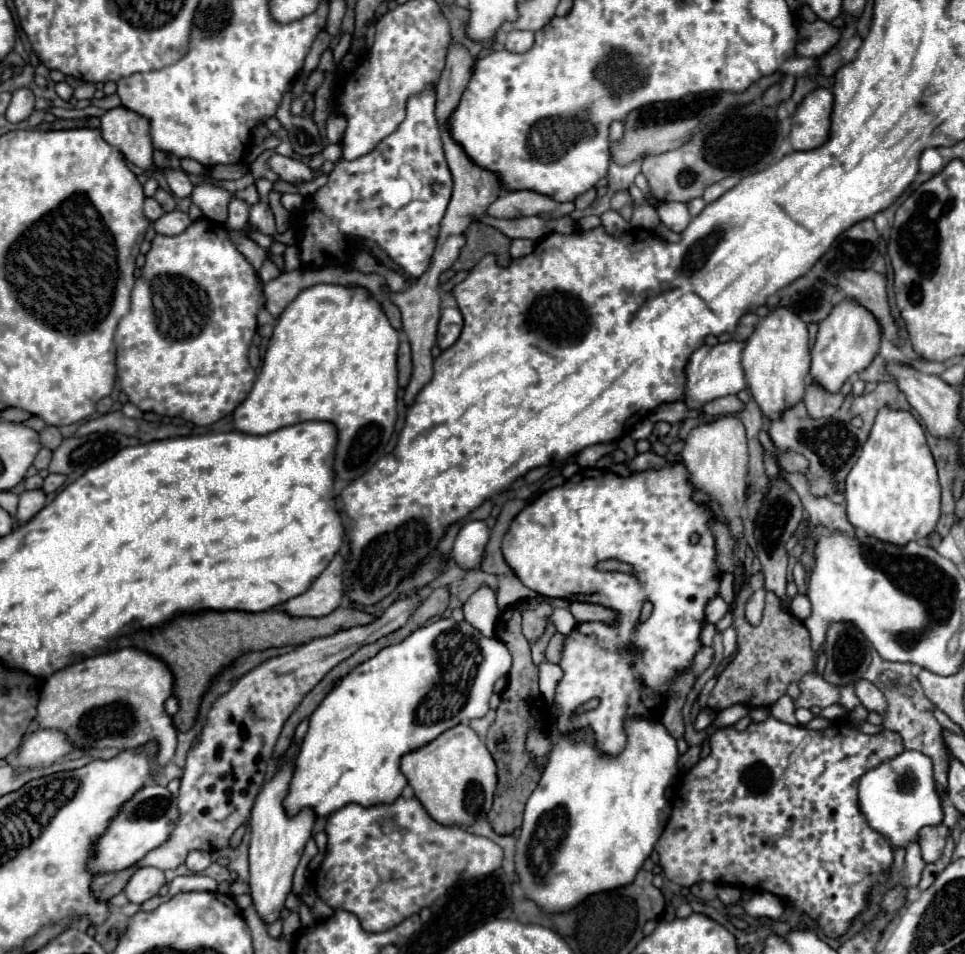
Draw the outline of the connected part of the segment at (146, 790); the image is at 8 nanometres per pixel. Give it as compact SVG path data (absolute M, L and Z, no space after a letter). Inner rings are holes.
M148 783L144 785L124 807L120 809L118 817L112 819L108 831L98 839L94 847L94 857L90 859L92 873L106 873L106 871L120 871L136 861L140 861L148 851L164 845L176 823L178 823L178 797L172 795L166 787Z

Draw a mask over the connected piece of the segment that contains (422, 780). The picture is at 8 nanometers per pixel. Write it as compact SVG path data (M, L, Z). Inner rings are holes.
M456 725L444 731L428 745L408 753L400 761L400 771L414 789L416 799L424 803L424 809L432 819L444 825L472 825L484 817L496 791L496 763L488 755L486 745L468 725Z

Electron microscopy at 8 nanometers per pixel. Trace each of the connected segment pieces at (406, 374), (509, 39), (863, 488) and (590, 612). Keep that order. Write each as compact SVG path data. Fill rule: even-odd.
M402 341L398 349L398 371L400 371L400 387L408 385L412 375L412 359L410 359L410 343Z
M510 31L504 39L504 47L512 53L524 53L534 45L534 33L532 31Z
M884 407L876 415L870 437L846 477L846 515L856 529L896 547L904 547L910 541L924 541L936 529L940 519L940 485L936 465L920 423L908 411L892 411Z
M574 601L570 603L570 613L572 617L582 623L582 621L604 621L604 623L612 623L614 621L614 611L602 607L602 605L592 605L592 603L580 603L580 601Z

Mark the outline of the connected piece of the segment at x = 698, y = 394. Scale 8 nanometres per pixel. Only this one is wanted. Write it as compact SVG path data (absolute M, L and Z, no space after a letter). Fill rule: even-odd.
M728 341L728 343L718 343L714 347L702 345L698 351L692 353L684 373L686 373L686 389L684 389L684 403L688 409L704 409L706 403L726 397L726 395L736 395L738 391L746 389L746 379L744 379L744 369L740 367L740 353L742 353L744 343L738 341Z

